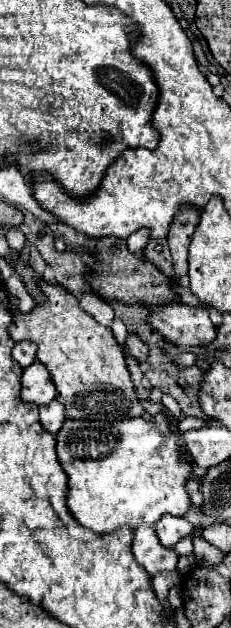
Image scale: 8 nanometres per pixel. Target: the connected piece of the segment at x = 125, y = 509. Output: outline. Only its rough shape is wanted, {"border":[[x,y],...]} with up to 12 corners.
{"border":[[163,414],[65,420],[71,516],[97,534],[183,516]]}

